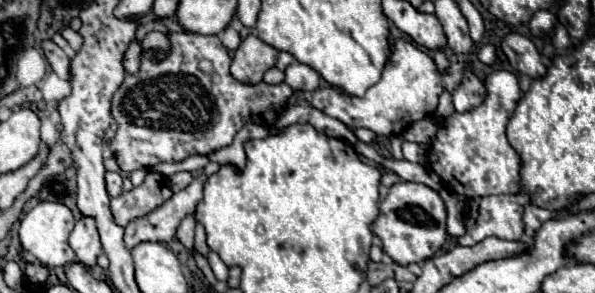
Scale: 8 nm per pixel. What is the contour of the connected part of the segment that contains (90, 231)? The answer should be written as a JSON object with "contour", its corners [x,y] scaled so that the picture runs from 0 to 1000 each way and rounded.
{"contour":[[[138,737],[134,751],[128,751],[128,771],[124,771],[114,826],[138,901],[145,901],[145,908],[161,901],[161,881],[171,860],[171,833],[168,833],[161,758],[155,737]]]}

